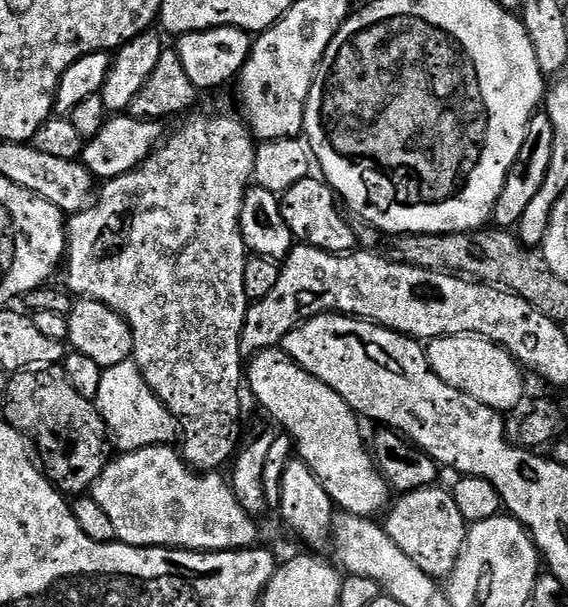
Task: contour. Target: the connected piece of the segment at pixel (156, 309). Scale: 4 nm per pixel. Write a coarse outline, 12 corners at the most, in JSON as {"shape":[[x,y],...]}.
{"shape":[[197,115],[67,223],[64,286],[213,473],[241,439],[254,136]]}

